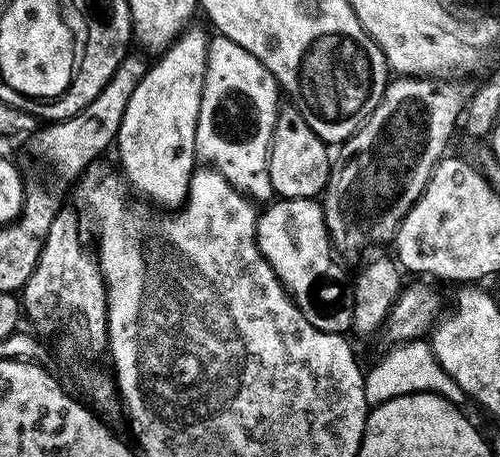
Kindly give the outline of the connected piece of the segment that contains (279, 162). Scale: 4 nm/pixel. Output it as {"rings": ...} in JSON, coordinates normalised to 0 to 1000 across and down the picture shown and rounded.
{"rings":[[[590,234],[564,236],[554,252],[546,311],[538,317],[538,389],[548,425],[556,433],[606,435],[608,431],[640,433],[658,396],[660,319],[622,278],[614,278],[614,260]]]}

